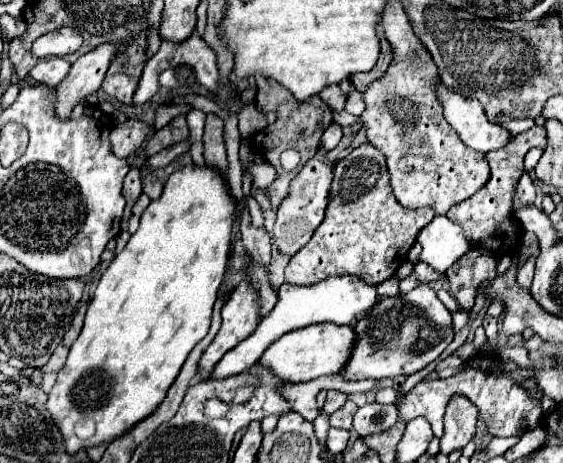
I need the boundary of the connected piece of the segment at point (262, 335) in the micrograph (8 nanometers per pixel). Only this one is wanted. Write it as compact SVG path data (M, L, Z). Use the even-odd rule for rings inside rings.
M331 276L319 284L313 286L293 286L293 284L281 284L279 286L279 300L277 306L271 310L269 316L265 316L257 330L245 338L239 346L235 346L231 352L227 352L223 356L223 362L219 362L213 370L213 380L217 378L227 378L233 374L243 372L245 368L253 366L261 354L275 342L279 340L279 336L297 330L297 328L305 328L317 322L333 322L333 324L351 324L353 318L357 314L361 314L363 310L371 308L377 302L377 292L375 286L365 284L359 278L353 276Z

